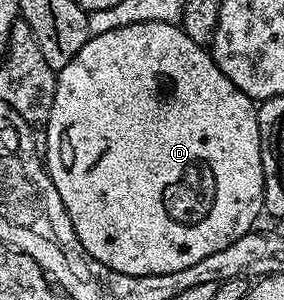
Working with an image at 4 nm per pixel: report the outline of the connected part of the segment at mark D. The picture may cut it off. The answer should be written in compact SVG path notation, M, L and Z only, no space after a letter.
M142 22L141 24L129 24L125 28L113 28L109 32L91 34L87 43L81 48L81 52L77 52L77 56L73 56L73 60L69 60L69 64L65 64L65 68L61 68L57 72L53 108L49 112L46 128L45 147L47 146L47 154L45 150L45 165L61 200L65 204L65 212L69 212L69 220L77 232L77 240L85 248L85 252L89 252L89 256L93 256L93 260L105 264L105 268L109 268L113 272L125 272L129 276L157 276L169 272L181 272L185 268L189 268L189 264L197 264L197 260L205 260L205 256L213 256L213 252L221 252L221 248L229 248L229 244L233 244L233 240L241 240L241 236L252 233L254 226L251 225L258 220L259 213L261 215L264 213L261 132L259 131L259 111L256 103L248 94L241 92L241 88L237 88L233 84L233 80L229 80L229 76L225 76L225 72L221 72L221 68L217 68L217 64L211 59L210 53L204 47L199 46L193 40L189 40L189 36L183 31L182 25Z

